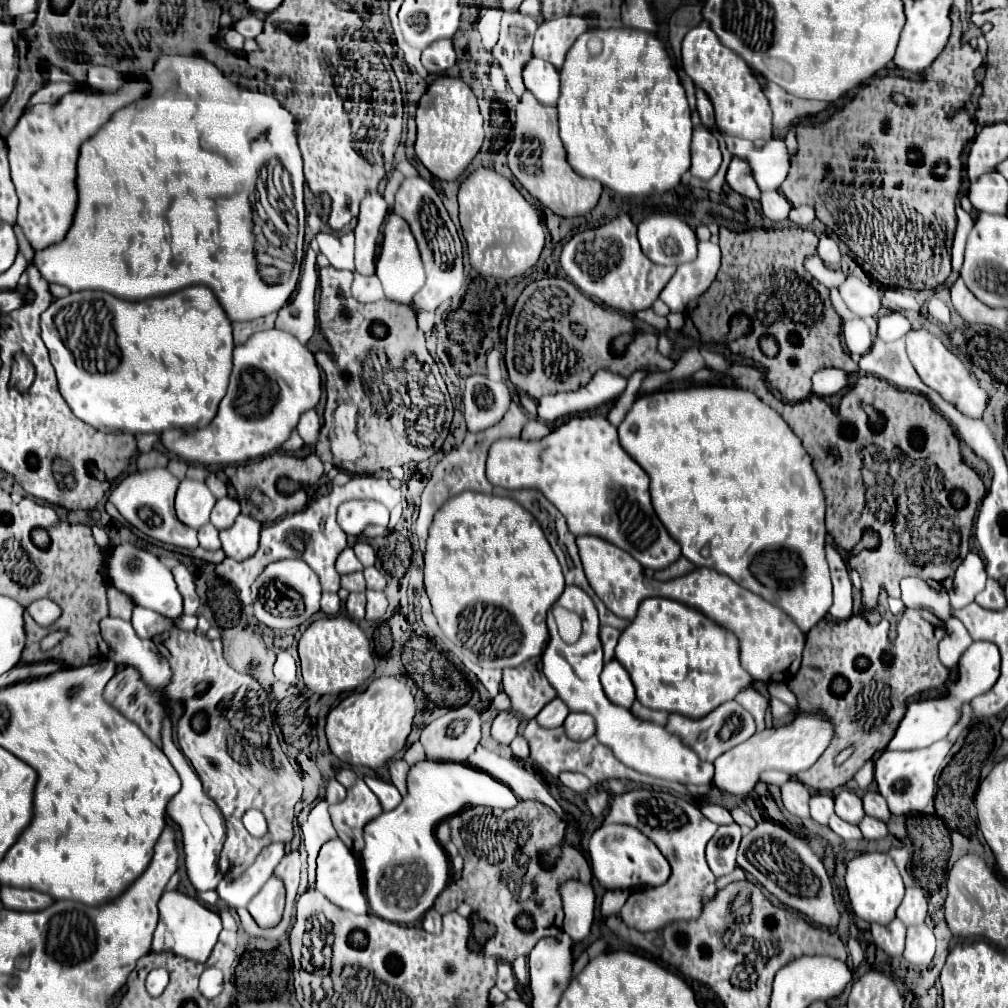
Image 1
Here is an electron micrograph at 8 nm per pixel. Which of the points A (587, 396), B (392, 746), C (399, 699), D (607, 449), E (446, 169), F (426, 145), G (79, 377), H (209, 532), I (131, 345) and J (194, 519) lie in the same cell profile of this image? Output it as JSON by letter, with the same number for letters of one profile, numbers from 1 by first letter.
{"A":1,"B":2,"C":2,"D":3,"E":4,"F":4,"G":5,"H":6,"I":5,"J":7}

